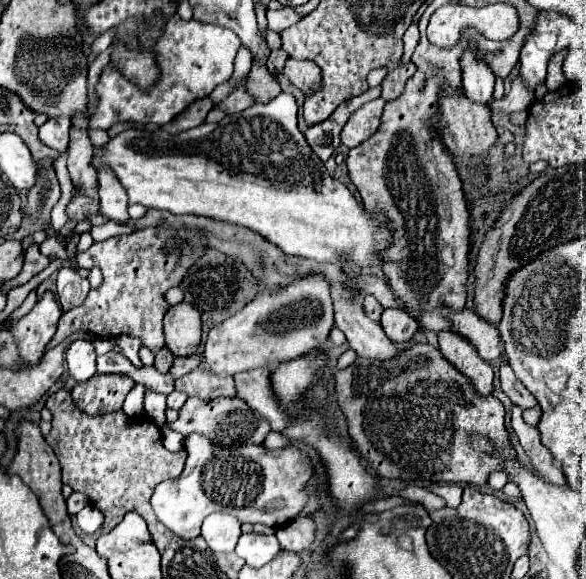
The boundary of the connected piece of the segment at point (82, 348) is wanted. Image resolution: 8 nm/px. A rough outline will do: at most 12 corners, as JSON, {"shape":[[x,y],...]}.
{"shape":[[78,339],[66,351],[68,371],[80,383],[96,375],[92,341]]}

